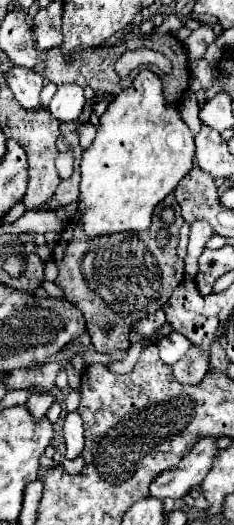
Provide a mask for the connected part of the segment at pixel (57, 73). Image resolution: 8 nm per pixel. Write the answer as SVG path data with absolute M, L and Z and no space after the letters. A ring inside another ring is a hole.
M118 45L116 47L96 47L96 49L84 49L82 53L78 53L76 57L72 57L70 63L66 63L62 59L60 49L50 49L50 51L46 51L44 77L46 77L46 81L54 83L56 87L62 87L64 83L78 83L82 87L88 85L88 87L96 89L98 93L110 93L110 95L114 95L114 93L120 93L124 87L128 87L128 83L132 81L132 79L122 79L122 77L118 77L116 71L112 71L114 63L118 61L118 57L120 57Z

